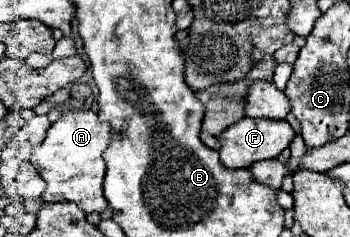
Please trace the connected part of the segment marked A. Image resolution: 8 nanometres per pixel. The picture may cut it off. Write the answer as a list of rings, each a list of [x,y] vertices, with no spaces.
[[[69,110],[63,112],[63,118],[57,120],[43,140],[31,152],[31,164],[39,170],[47,188],[43,192],[45,202],[75,202],[85,214],[101,214],[107,210],[103,196],[103,178],[105,162],[103,152],[109,146],[111,126],[101,122],[93,110]]]

